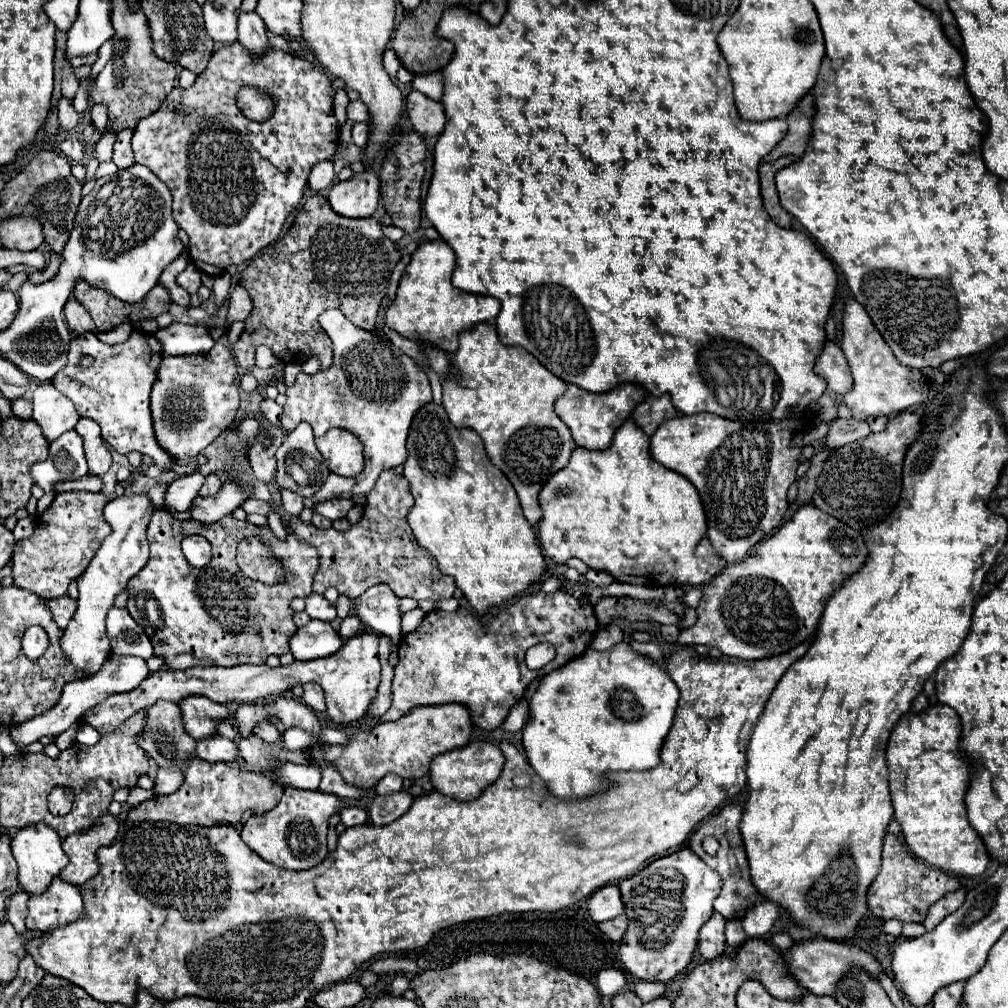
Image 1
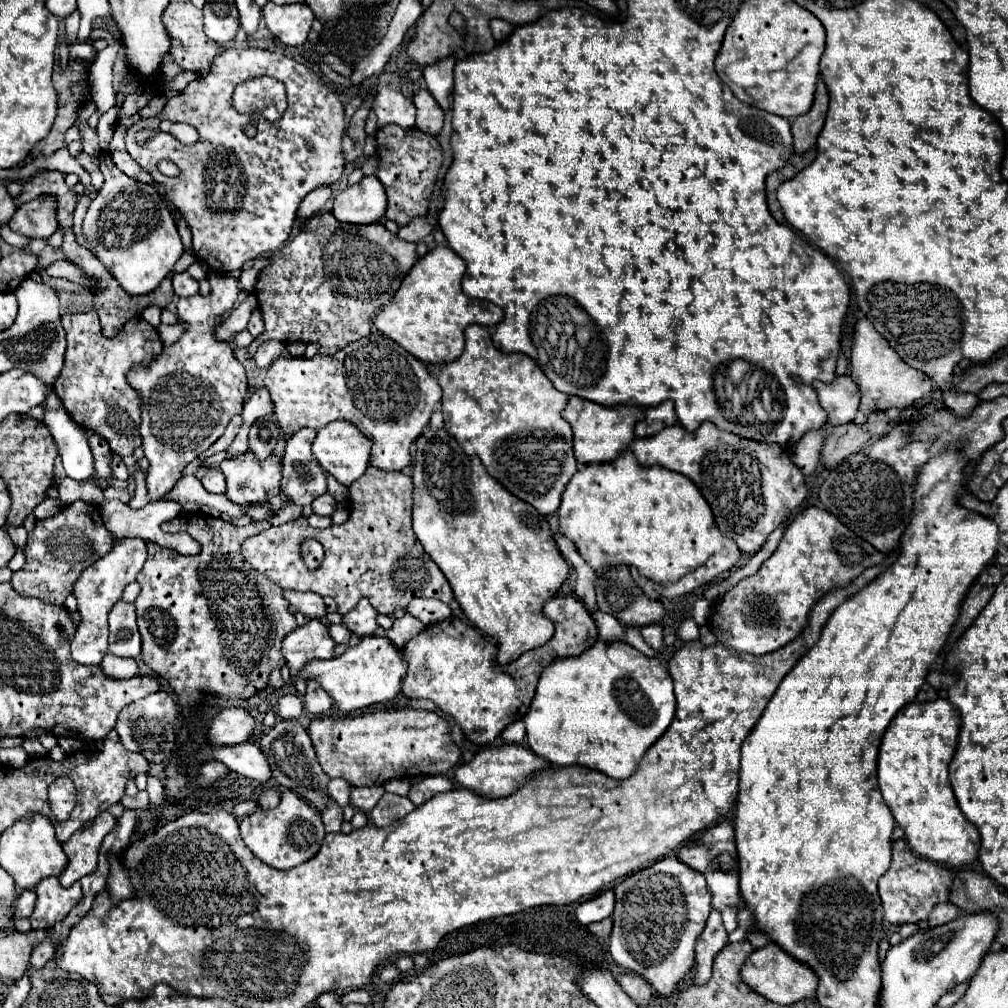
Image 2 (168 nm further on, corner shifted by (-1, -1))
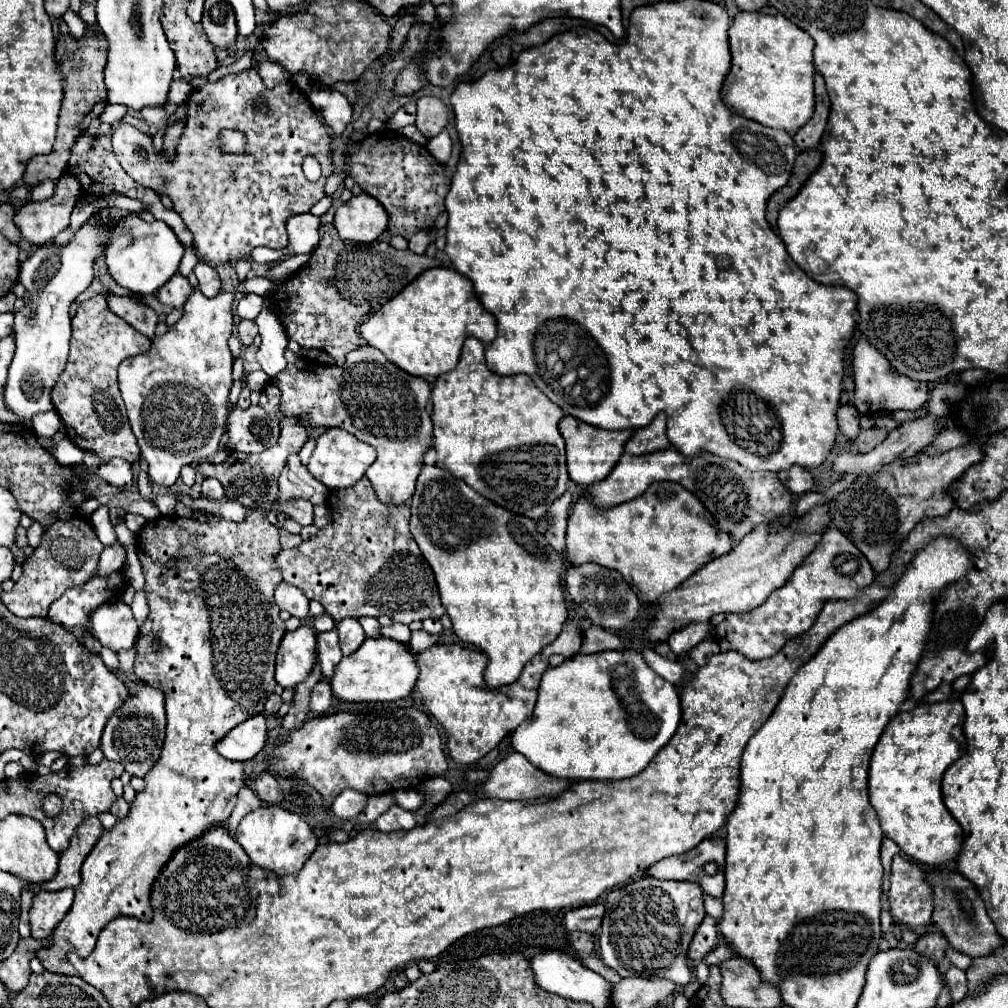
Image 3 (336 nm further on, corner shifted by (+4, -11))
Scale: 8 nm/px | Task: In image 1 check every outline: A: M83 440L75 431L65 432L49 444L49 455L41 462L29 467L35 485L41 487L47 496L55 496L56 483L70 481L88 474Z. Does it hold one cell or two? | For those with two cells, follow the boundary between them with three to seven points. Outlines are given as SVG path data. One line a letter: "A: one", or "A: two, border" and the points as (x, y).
A: one

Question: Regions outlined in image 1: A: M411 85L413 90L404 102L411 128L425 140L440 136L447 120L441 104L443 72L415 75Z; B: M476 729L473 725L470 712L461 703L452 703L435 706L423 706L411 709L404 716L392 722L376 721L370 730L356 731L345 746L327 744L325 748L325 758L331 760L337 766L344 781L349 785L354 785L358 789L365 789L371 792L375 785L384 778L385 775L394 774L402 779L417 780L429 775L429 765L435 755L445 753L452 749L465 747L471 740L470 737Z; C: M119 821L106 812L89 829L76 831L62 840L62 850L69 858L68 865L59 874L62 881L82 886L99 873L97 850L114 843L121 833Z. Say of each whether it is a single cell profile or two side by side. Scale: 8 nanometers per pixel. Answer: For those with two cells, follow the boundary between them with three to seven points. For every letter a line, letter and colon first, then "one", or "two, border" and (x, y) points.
A: two, border (413, 90), (418, 90), (424, 95), (440, 102)
B: one
C: one

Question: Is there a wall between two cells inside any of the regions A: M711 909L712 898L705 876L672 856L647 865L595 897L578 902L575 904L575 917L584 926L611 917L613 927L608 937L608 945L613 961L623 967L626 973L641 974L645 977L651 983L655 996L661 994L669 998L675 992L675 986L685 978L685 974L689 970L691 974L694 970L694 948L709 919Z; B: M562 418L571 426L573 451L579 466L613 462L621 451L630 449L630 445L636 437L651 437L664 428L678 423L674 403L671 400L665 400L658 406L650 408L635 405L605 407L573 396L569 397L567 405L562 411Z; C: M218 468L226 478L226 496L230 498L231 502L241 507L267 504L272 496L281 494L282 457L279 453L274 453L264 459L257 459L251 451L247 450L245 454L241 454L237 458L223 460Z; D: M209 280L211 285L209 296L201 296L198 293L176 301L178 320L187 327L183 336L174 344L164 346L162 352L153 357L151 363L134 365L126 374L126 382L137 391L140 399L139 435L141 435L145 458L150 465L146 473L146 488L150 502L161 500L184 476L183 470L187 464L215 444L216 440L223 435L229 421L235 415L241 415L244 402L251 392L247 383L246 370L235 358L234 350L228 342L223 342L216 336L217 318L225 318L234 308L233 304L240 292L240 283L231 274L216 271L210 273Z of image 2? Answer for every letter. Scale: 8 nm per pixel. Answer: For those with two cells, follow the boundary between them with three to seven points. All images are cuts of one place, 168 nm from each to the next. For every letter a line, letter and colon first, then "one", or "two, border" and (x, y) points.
A: two, border (611, 888), (614, 893), (614, 906), (610, 913), (611, 916)
B: two, border (645, 408), (643, 410), (643, 417), (633, 428), (635, 437)
C: one
D: one

